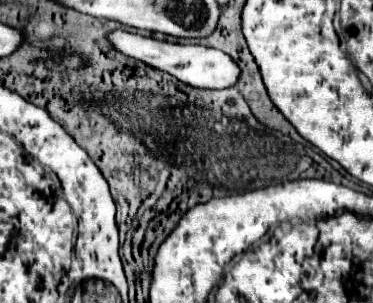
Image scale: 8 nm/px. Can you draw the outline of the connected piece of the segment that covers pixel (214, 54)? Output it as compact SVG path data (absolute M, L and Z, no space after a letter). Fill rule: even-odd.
M122 29L108 33L108 41L122 55L144 61L146 65L152 65L160 71L166 71L166 73L174 75L176 79L180 79L182 83L188 83L188 85L198 87L198 89L226 89L238 81L238 73L240 73L238 65L226 53L212 49L212 47L166 43L166 41L158 41L158 39L144 37L140 33L122 31Z

